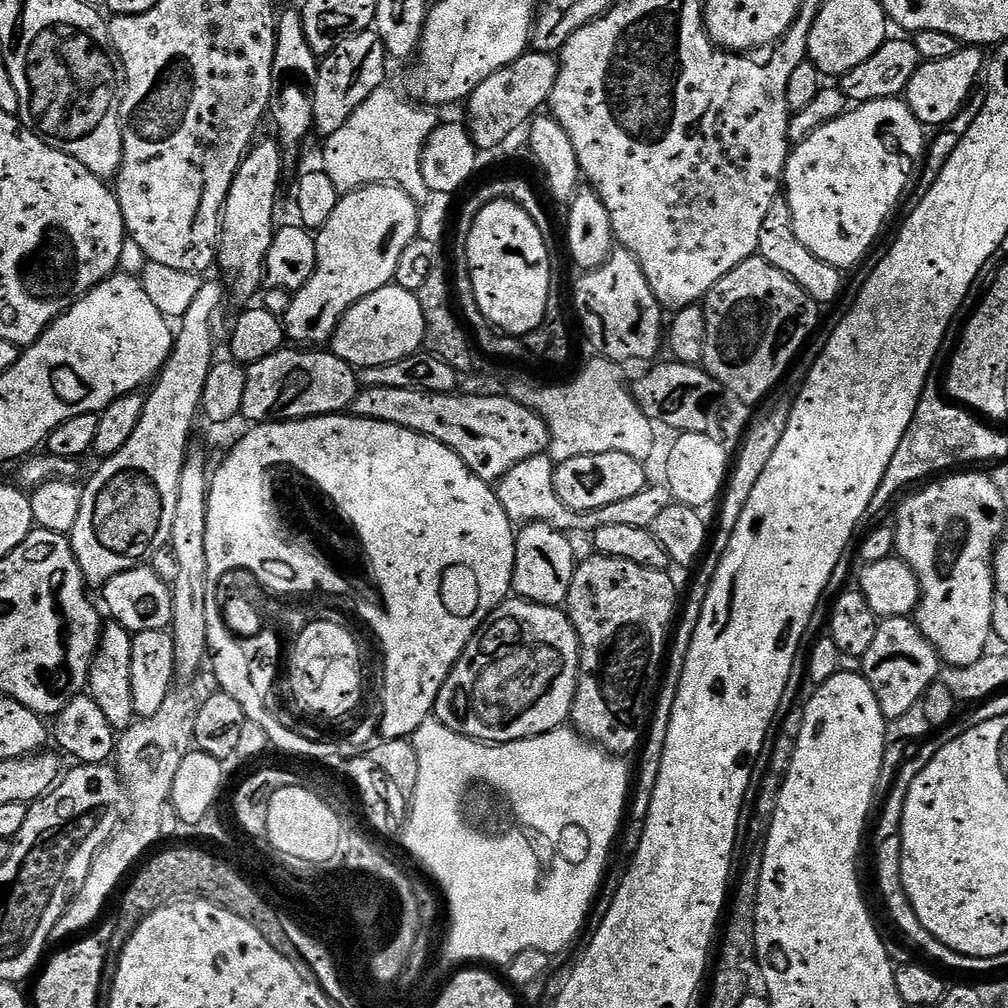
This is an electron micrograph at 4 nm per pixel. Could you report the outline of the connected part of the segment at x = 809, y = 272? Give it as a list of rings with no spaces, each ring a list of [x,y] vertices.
[[[777,198],[774,206],[770,206],[770,214],[766,214],[762,222],[762,234],[758,234],[758,255],[770,262],[770,266],[782,270],[782,274],[786,274],[795,284],[802,286],[802,290],[806,290],[806,294],[817,305],[835,305],[839,301],[846,283],[845,277],[840,277],[843,276],[841,269],[822,262],[822,258],[814,258],[814,254],[810,254],[810,250],[798,242],[787,199]]]

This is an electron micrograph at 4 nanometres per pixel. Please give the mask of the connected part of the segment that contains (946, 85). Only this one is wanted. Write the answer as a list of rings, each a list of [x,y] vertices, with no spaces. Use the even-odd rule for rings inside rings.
[[[964,46],[959,52],[955,52],[950,58],[941,60],[925,60],[921,63],[919,70],[910,78],[908,91],[906,93],[906,103],[921,124],[931,126],[931,124],[942,124],[948,126],[953,118],[960,112],[961,108],[967,104],[969,97],[977,87],[982,73],[986,68],[986,56],[979,47]]]

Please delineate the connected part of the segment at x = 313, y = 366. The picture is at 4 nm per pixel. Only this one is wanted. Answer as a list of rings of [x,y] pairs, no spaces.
[[[285,346],[280,351],[270,354],[270,358],[262,358],[262,362],[247,365],[246,371],[248,373],[248,377],[246,378],[246,394],[242,397],[240,416],[243,419],[252,420],[248,422],[251,422],[253,425],[271,424],[278,420],[306,420],[310,416],[335,416],[343,413],[345,410],[351,409],[354,398],[360,393],[361,389],[357,369],[353,368],[352,365],[342,358],[335,356],[331,350],[305,350],[300,346]]]

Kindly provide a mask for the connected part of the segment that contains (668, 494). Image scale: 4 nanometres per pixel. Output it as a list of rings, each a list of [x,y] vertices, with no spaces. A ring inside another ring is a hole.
[[[548,454],[535,456],[514,466],[514,470],[510,470],[498,482],[498,495],[506,514],[513,522],[543,522],[559,528],[565,534],[571,533],[571,528],[578,527],[580,520],[584,520],[584,524],[589,530],[595,530],[601,524],[651,529],[654,518],[658,518],[658,514],[662,514],[662,510],[666,510],[666,506],[674,503],[672,491],[668,487],[663,483],[652,482],[647,488],[638,490],[638,494],[634,494],[631,498],[625,498],[623,502],[614,502],[596,512],[585,512],[581,516],[581,513],[570,510],[570,506],[566,506],[562,502],[556,489],[556,464]]]

